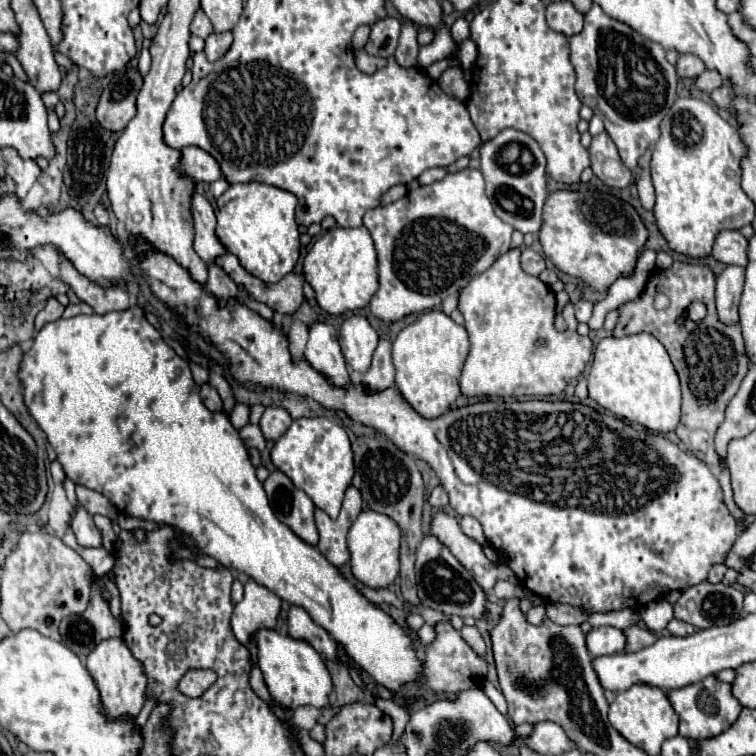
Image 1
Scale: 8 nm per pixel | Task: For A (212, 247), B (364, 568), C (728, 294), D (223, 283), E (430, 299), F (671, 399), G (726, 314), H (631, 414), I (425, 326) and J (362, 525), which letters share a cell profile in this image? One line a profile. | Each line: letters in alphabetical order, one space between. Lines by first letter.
A
B J
C G
D
E
F H
I

